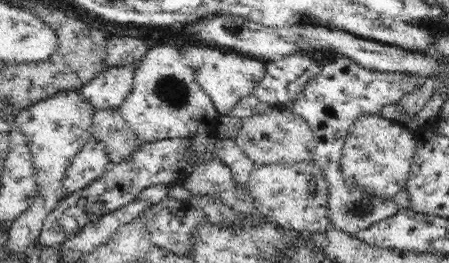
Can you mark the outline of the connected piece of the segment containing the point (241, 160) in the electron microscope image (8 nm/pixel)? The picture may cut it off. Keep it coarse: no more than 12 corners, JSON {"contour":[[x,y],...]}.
{"contour":[[233,138],[216,141],[215,157],[247,186],[254,164]]}

